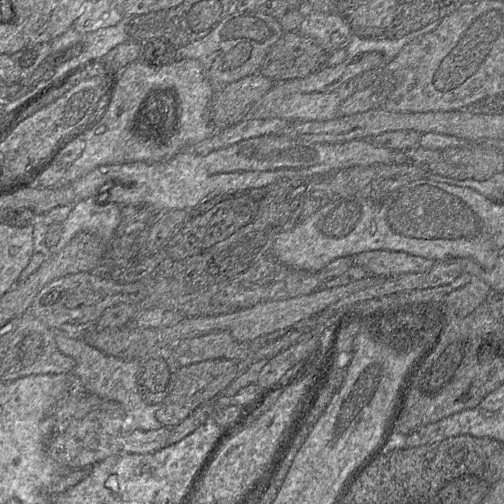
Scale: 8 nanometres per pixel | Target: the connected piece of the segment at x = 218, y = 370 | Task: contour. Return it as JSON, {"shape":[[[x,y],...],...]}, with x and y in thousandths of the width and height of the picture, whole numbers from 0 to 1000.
{"shape":[[[435,708],[361,726],[333,784],[313,802],[310,831],[341,849],[363,835],[393,806],[442,776],[476,742],[476,720],[462,712]]]}

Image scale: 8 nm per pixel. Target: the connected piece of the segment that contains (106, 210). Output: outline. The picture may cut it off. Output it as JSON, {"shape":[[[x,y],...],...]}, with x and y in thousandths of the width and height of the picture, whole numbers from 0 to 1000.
{"shape":[[[188,389],[157,397],[143,407],[135,431],[123,440],[117,478],[99,490],[101,504],[119,500],[157,460],[173,460],[216,482],[242,437],[242,415],[230,403],[198,403]]]}

